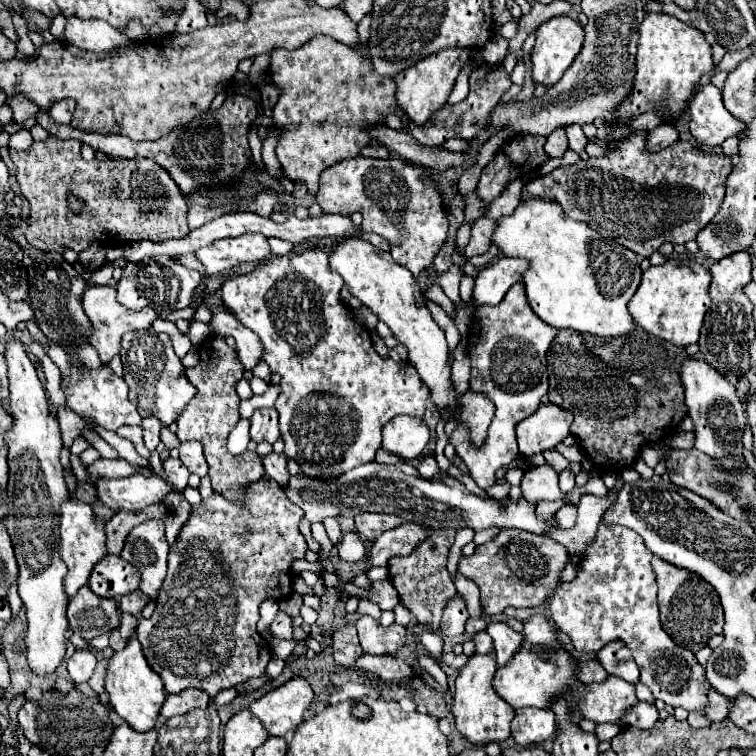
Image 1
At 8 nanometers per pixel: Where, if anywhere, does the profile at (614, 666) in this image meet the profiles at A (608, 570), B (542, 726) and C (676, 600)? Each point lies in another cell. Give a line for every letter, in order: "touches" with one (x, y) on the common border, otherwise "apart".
A: touches (629, 651)
B: apart
C: apart

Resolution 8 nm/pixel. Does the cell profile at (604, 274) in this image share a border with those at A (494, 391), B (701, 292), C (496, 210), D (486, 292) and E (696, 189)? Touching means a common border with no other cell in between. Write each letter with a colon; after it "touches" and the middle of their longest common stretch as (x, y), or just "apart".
A: touches (534, 311)
B: touches (630, 299)
C: touches (512, 211)
D: touches (523, 259)
E: touches (589, 225)

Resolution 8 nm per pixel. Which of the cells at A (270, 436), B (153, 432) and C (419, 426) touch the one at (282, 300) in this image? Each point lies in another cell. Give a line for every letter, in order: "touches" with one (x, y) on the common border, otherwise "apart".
A: touches (278, 421)
B: apart
C: touches (394, 417)

